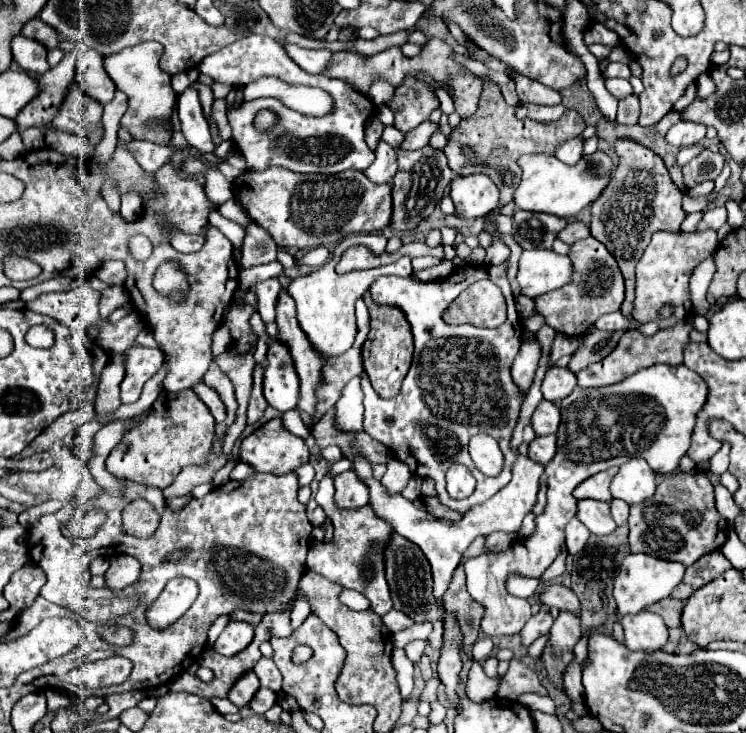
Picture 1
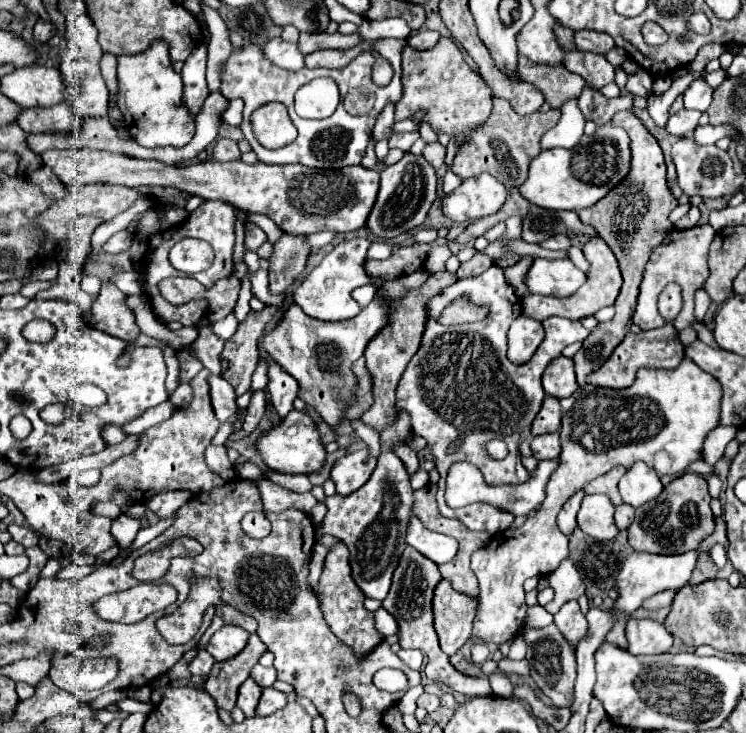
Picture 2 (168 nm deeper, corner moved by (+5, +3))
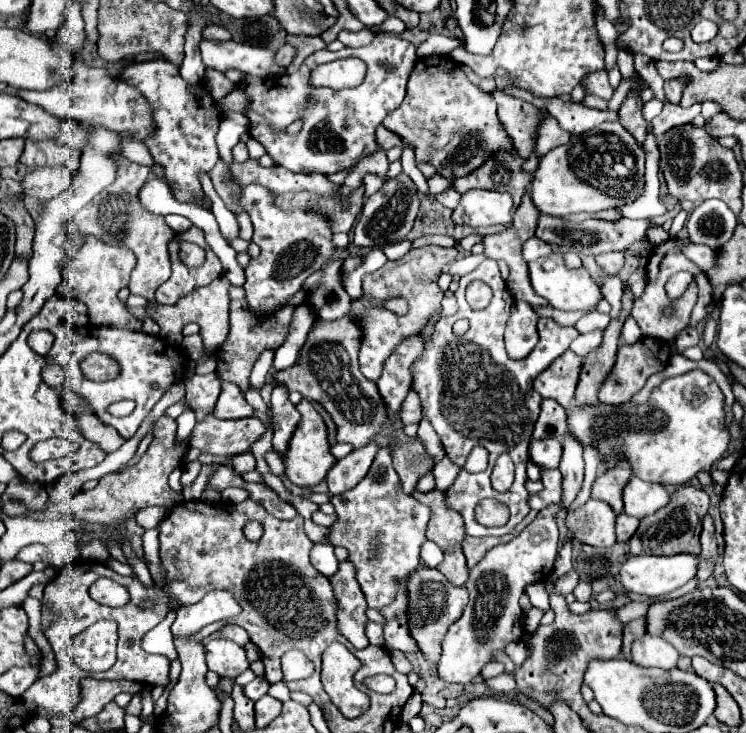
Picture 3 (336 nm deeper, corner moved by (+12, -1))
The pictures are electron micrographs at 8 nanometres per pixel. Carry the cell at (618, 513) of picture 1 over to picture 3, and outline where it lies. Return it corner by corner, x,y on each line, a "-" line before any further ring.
618,514
616,516
616,536
620,542
626,542
630,540
632,532
636,532
636,524
638,524
638,518
632,518
632,516
626,516
626,514

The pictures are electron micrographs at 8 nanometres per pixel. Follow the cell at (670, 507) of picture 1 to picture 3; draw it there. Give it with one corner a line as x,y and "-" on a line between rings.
680,486
672,496
670,502
660,508
658,512
644,516
640,520
638,530
628,540
630,554
654,554
654,556
672,556
672,554
700,554
700,532
702,532
702,518
706,516
710,506
710,498
702,488
694,486

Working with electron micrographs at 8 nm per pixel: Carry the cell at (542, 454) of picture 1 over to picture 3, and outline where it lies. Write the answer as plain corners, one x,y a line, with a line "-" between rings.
554,438
530,442
530,460
540,468
558,468
560,456
562,456
562,444

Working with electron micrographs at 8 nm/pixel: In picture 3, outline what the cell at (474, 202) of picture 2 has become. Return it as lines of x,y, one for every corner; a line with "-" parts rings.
474,188
466,192
460,204
452,210
452,220
458,226
496,226
512,222
512,198
504,192

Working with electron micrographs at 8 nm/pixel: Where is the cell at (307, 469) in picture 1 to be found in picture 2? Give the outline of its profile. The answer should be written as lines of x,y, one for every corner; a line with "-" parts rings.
271,472
269,478
273,482
277,482
279,486
291,490
291,492
311,492
313,490
313,484
309,482
307,476
299,474
299,476
289,476
289,474
277,474
277,472

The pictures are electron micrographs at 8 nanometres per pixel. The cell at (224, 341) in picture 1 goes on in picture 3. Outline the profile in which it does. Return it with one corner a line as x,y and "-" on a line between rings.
218,464
202,466
202,470
200,470
198,478
196,478
190,486
186,486
186,488
184,488
184,492
182,492
182,494
184,494
184,500
196,500
196,498
200,498
200,496
202,496
204,486
206,486
206,482
208,482
210,474
216,470
216,466
218,466

